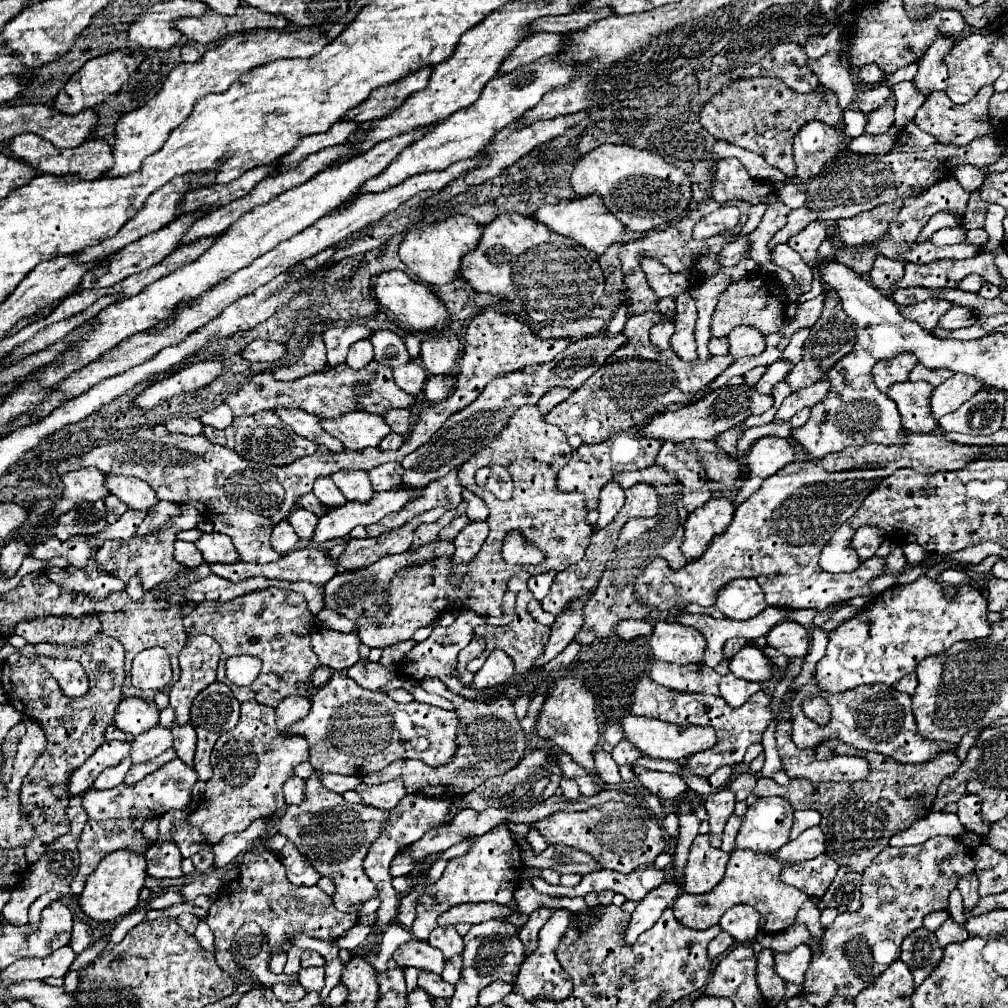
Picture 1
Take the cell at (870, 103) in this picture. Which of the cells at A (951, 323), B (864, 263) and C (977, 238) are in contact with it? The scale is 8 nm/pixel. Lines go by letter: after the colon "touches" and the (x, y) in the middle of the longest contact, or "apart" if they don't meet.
A: apart
B: apart
C: apart

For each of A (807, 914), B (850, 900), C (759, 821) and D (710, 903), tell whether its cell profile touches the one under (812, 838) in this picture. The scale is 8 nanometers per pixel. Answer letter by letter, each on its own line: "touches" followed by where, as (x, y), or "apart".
A: apart
B: apart
C: touches (782, 845)
D: touches (778, 859)

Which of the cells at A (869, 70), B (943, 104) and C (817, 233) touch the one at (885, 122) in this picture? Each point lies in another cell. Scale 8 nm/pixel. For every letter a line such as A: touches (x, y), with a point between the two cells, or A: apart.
A: apart
B: apart
C: apart

